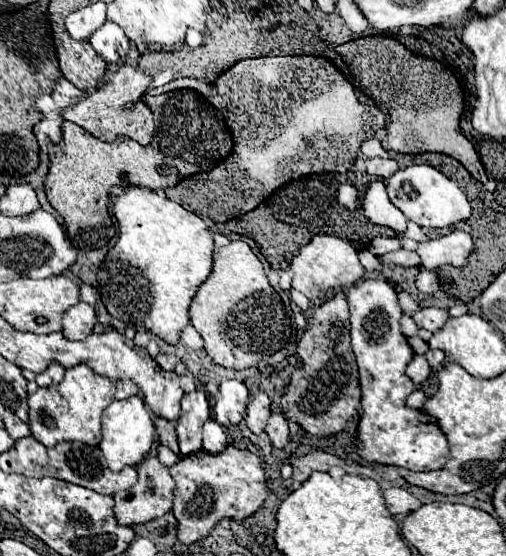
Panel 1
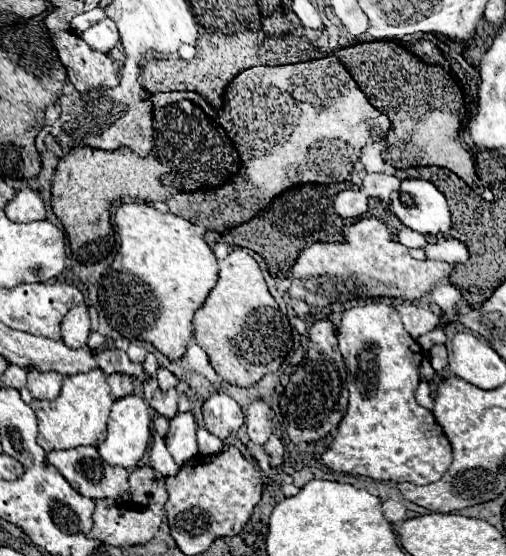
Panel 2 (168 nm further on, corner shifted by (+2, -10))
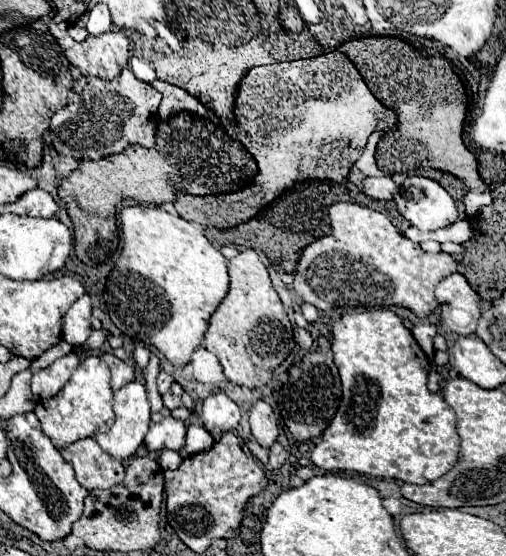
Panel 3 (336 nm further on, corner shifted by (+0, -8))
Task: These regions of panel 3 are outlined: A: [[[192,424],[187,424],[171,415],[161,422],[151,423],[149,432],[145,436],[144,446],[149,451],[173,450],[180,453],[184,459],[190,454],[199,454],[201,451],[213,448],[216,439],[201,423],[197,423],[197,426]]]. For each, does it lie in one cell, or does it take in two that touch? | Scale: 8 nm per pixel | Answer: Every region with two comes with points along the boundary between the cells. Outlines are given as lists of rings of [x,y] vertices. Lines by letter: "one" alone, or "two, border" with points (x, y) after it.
A: two, border (187, 424), (185, 444), (180, 452)

